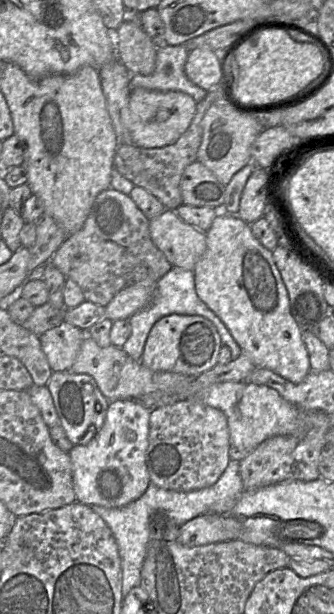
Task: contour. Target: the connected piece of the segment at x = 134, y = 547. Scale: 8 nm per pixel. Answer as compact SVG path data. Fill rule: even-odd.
M231 458L217 482L207 488L182 492L162 489L150 482L144 494L126 506L106 508L100 505L89 505L108 525L118 545L123 598L133 587L139 586L150 537L150 518L153 513L164 512L178 526L206 513L231 513L240 495L244 492L239 475L239 461L237 458Z

